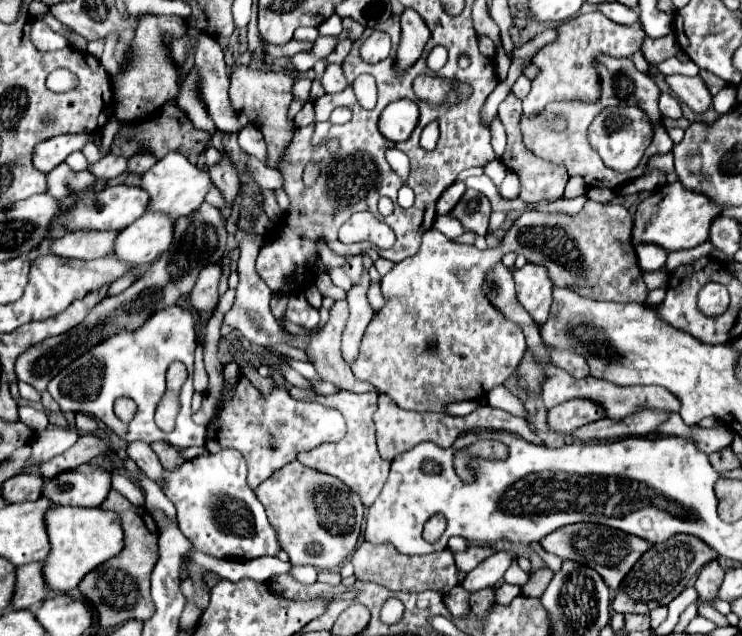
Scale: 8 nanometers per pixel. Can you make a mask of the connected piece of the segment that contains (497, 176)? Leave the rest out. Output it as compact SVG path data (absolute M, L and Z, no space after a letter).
M491 161L491 163L487 163L483 169L485 169L485 175L489 175L497 187L501 185L501 181L503 181L505 175L507 175L507 169L505 169L503 163L499 163L499 161Z

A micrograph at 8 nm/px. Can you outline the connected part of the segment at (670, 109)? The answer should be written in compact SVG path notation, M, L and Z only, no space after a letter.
M661 93L659 109L661 109L665 119L679 119L681 117L681 105L679 105L679 101L673 95L669 95L669 93Z

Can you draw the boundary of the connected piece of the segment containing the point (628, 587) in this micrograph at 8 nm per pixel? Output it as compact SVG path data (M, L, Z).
M677 533L669 537L667 541L653 545L649 551L641 555L641 559L633 565L633 569L621 581L619 591L613 599L613 611L647 615L655 607L669 605L687 587L687 583L699 573L699 569L717 557L719 555L715 553L715 549L711 549L705 541L685 533Z

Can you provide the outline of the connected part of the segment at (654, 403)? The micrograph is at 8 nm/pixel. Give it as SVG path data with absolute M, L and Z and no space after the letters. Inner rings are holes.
M547 363L545 367L547 371L547 383L543 387L543 403L545 403L545 409L551 409L559 403L565 403L565 401L571 401L571 399L587 399L587 401L593 401L595 405L599 405L607 417L611 419L623 419L627 417L629 413L635 413L637 409L667 409L671 413L675 413L679 409L679 399L667 391L665 387L657 387L657 385L631 385L631 387L619 387L615 383L609 383L609 381L603 381L603 379L595 379L595 377L583 377L583 379L575 379L571 377L569 373L563 373L563 369L555 369L553 365Z

